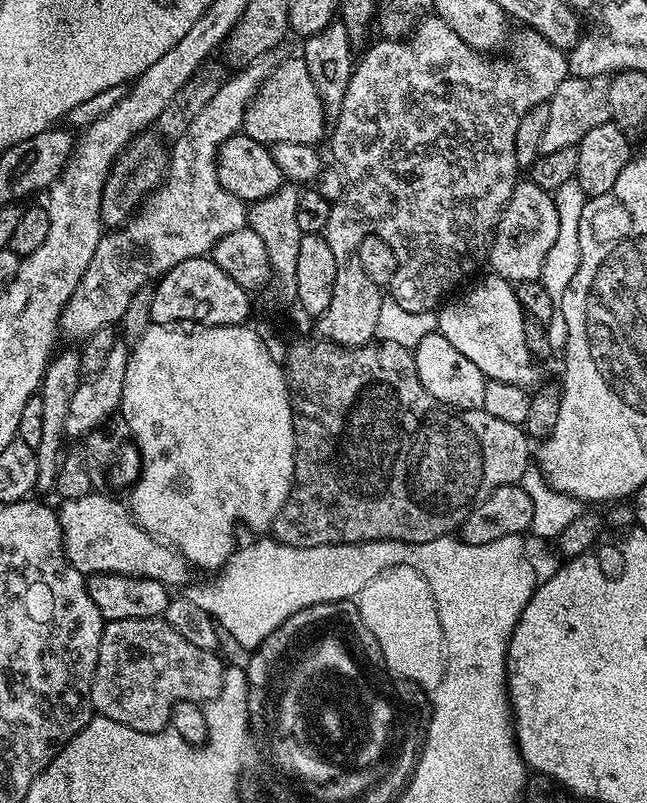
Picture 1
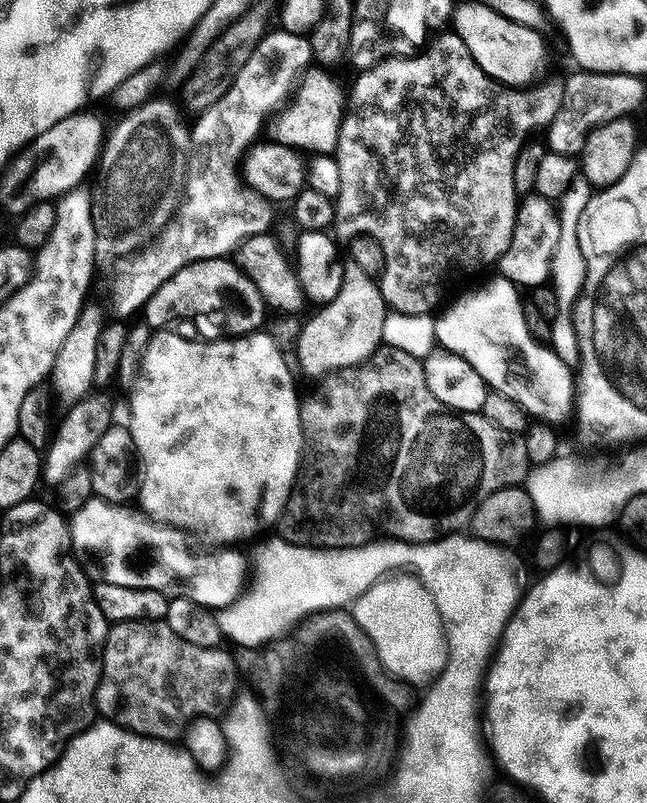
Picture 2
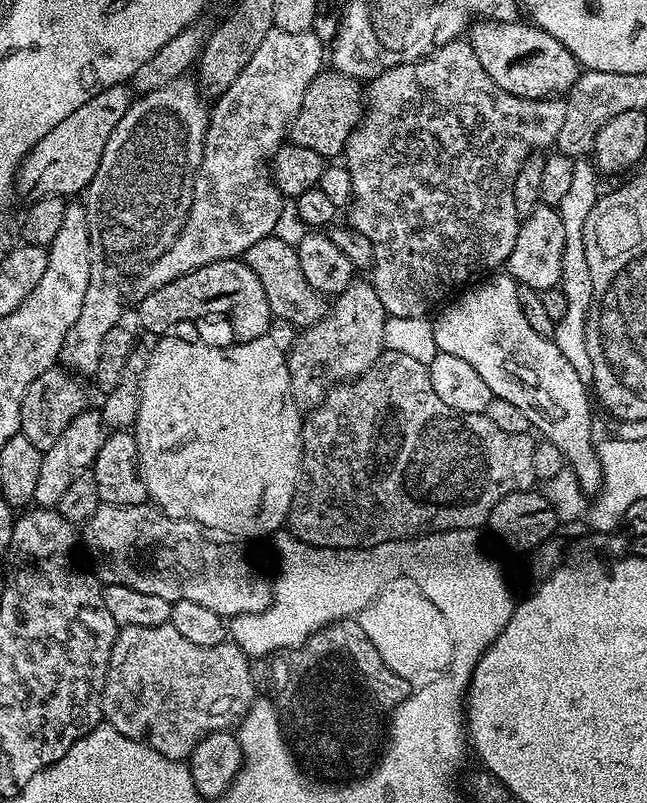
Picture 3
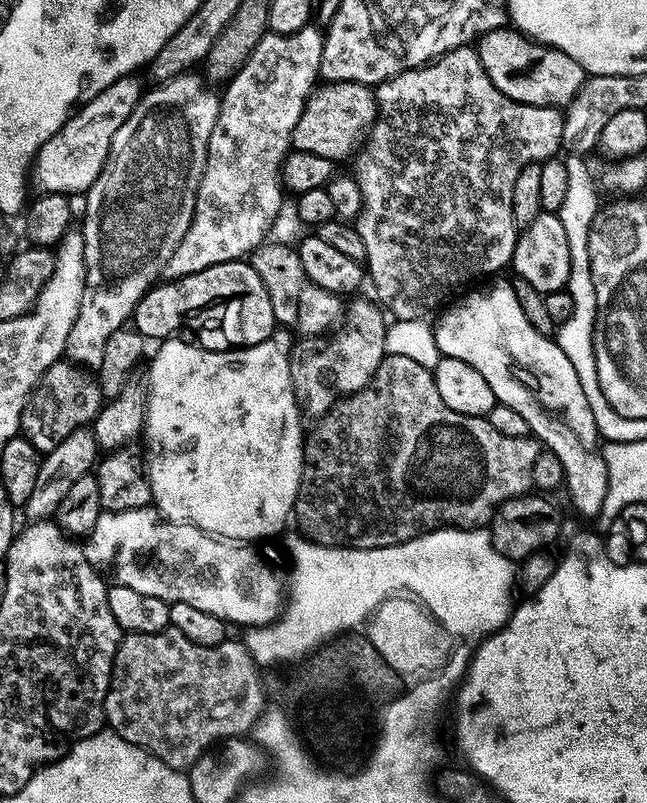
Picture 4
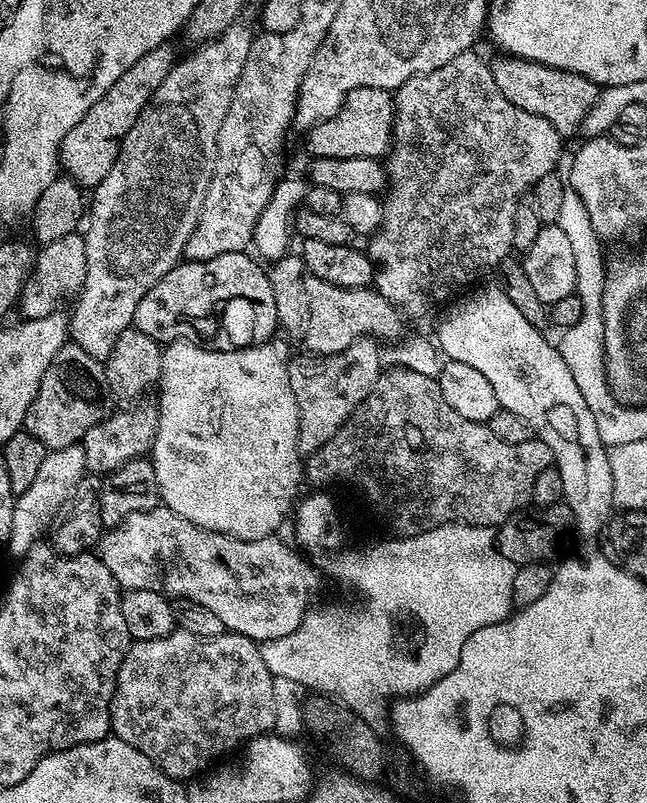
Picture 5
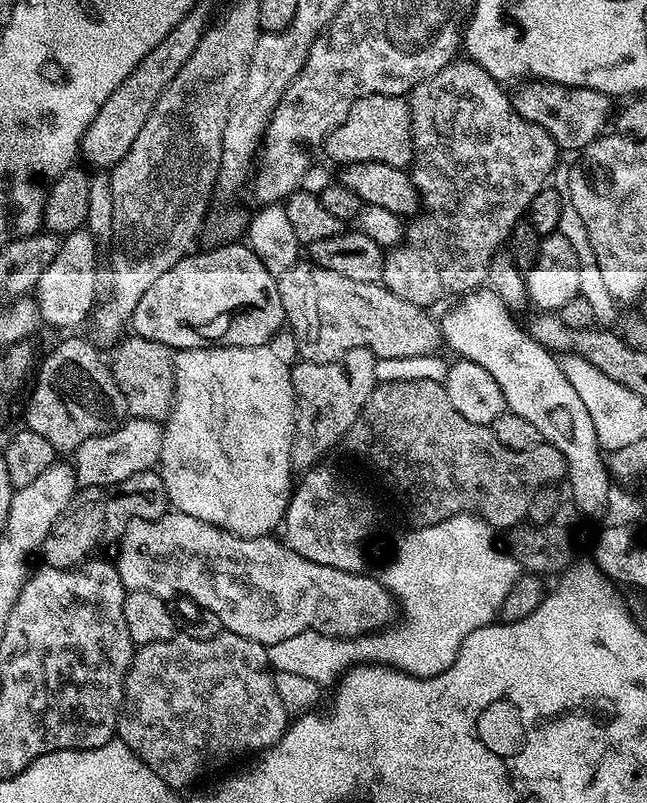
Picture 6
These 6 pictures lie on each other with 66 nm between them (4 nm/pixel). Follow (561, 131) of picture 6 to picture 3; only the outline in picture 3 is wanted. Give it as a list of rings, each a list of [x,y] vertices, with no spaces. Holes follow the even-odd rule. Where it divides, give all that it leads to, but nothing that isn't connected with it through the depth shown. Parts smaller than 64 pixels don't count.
[[[484,20],[471,25],[470,43],[478,62],[482,62],[482,70],[486,70],[488,77],[502,86],[502,90],[515,96],[538,100],[553,94],[567,94],[580,77],[582,65],[548,32],[531,23],[520,23]]]

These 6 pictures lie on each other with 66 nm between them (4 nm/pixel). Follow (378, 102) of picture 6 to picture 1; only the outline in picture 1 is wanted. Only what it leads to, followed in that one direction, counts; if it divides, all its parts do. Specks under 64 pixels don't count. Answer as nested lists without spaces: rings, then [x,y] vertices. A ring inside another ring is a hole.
[[[302,58],[296,60],[284,60],[276,69],[269,71],[264,77],[263,84],[256,92],[255,98],[248,103],[244,112],[243,135],[254,138],[254,142],[271,146],[282,142],[294,142],[295,144],[319,145],[319,140],[326,136],[326,117],[324,115],[324,103],[314,86],[314,78],[310,78],[310,70],[306,70],[306,62]]]

